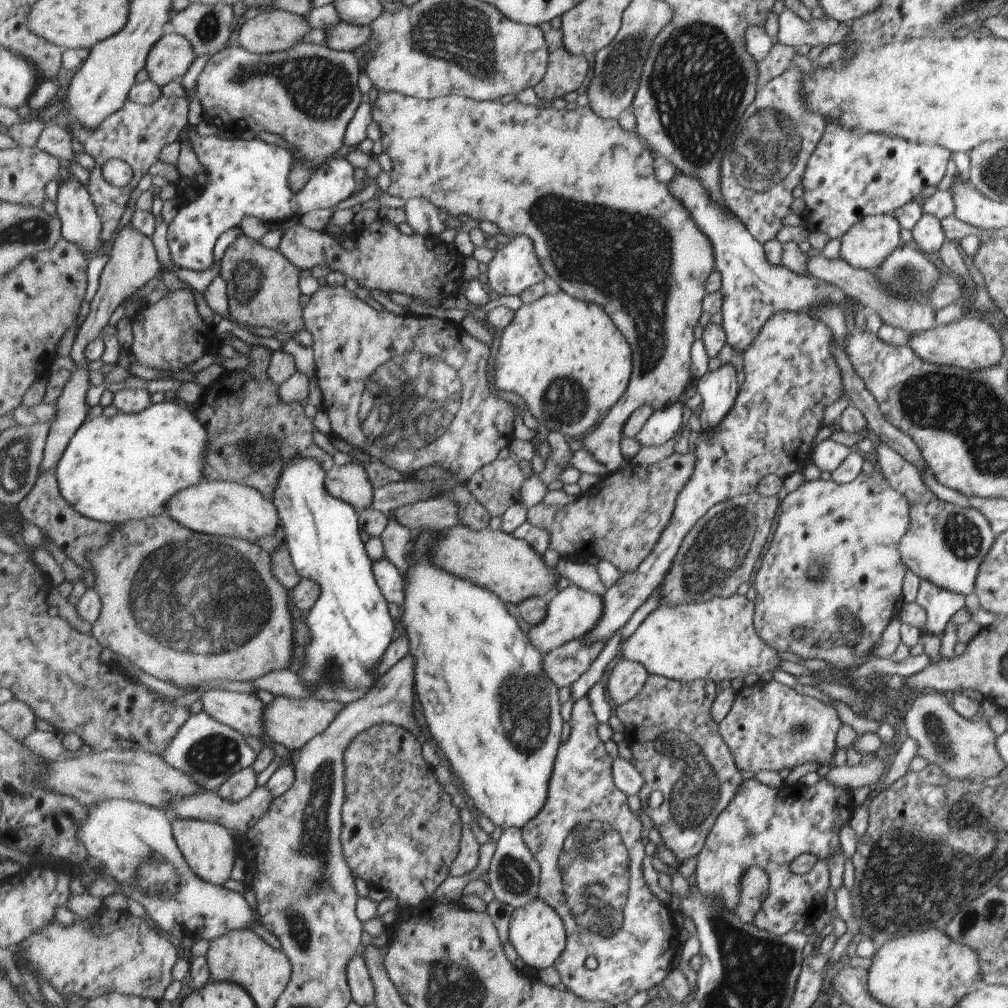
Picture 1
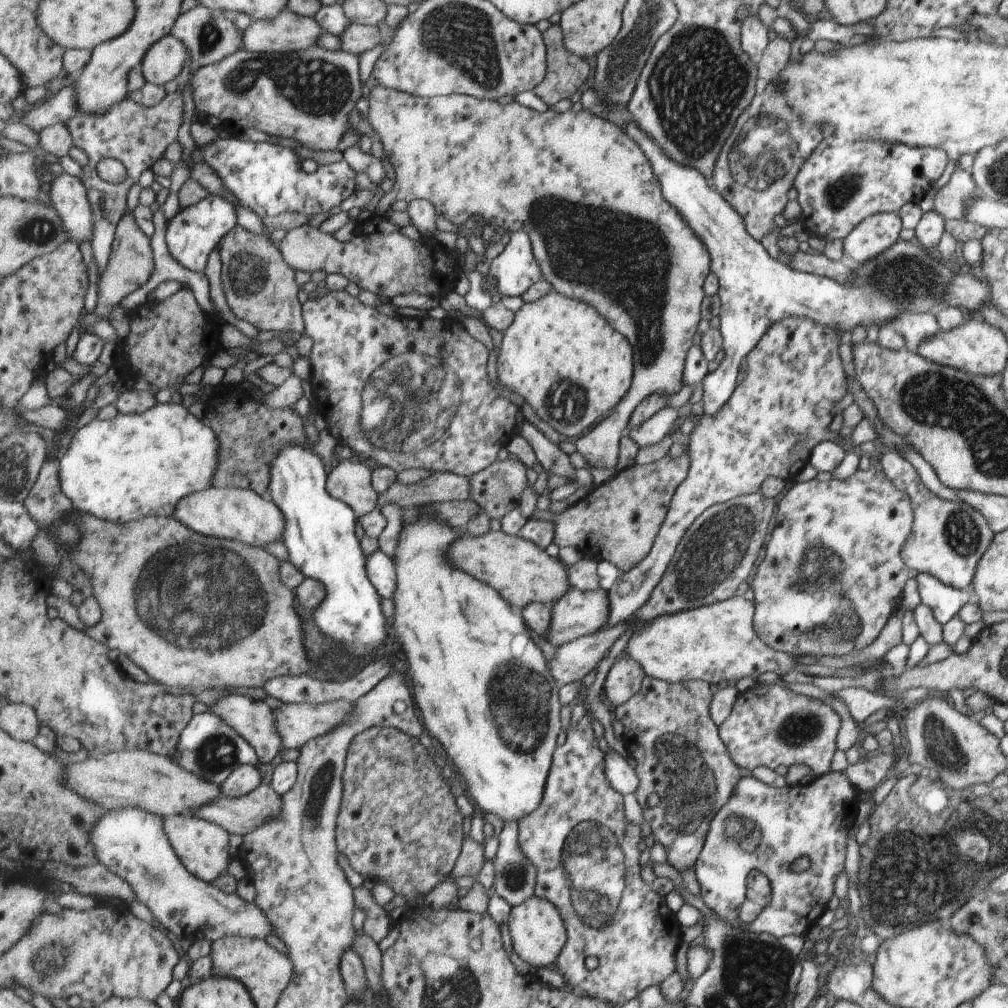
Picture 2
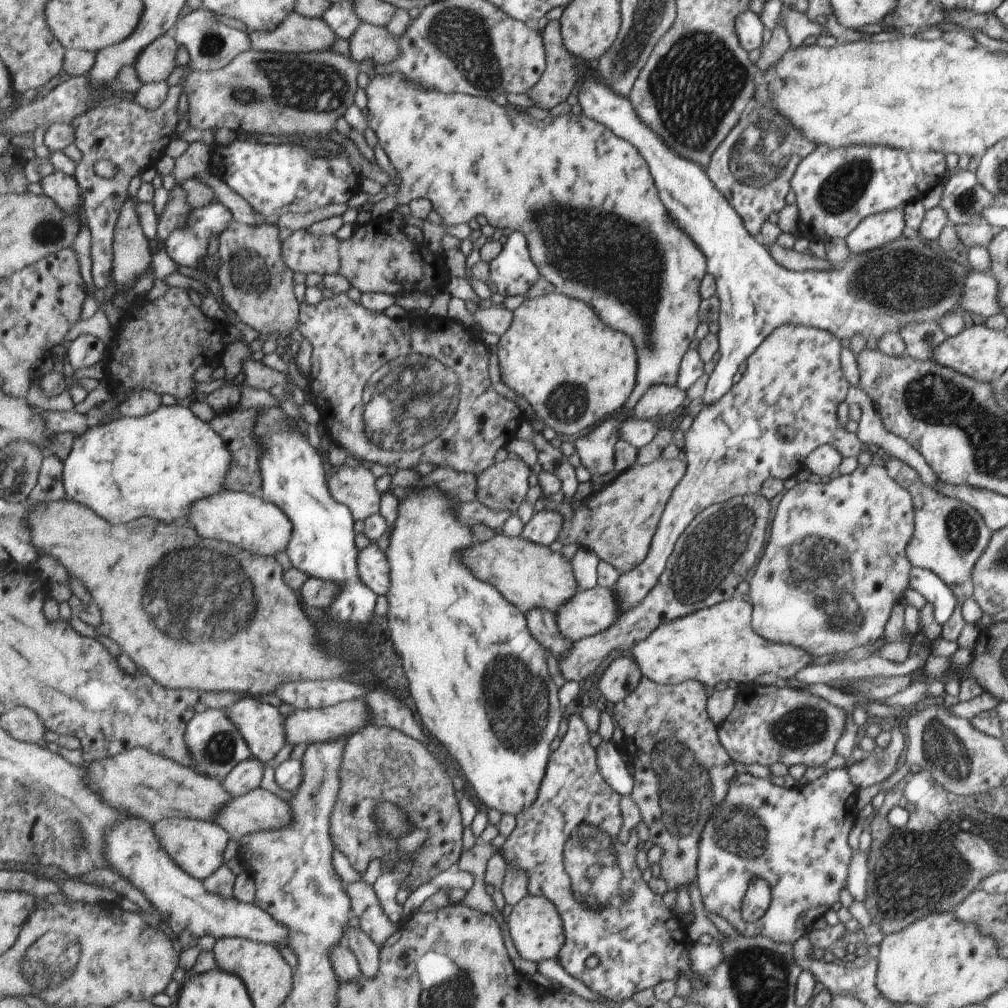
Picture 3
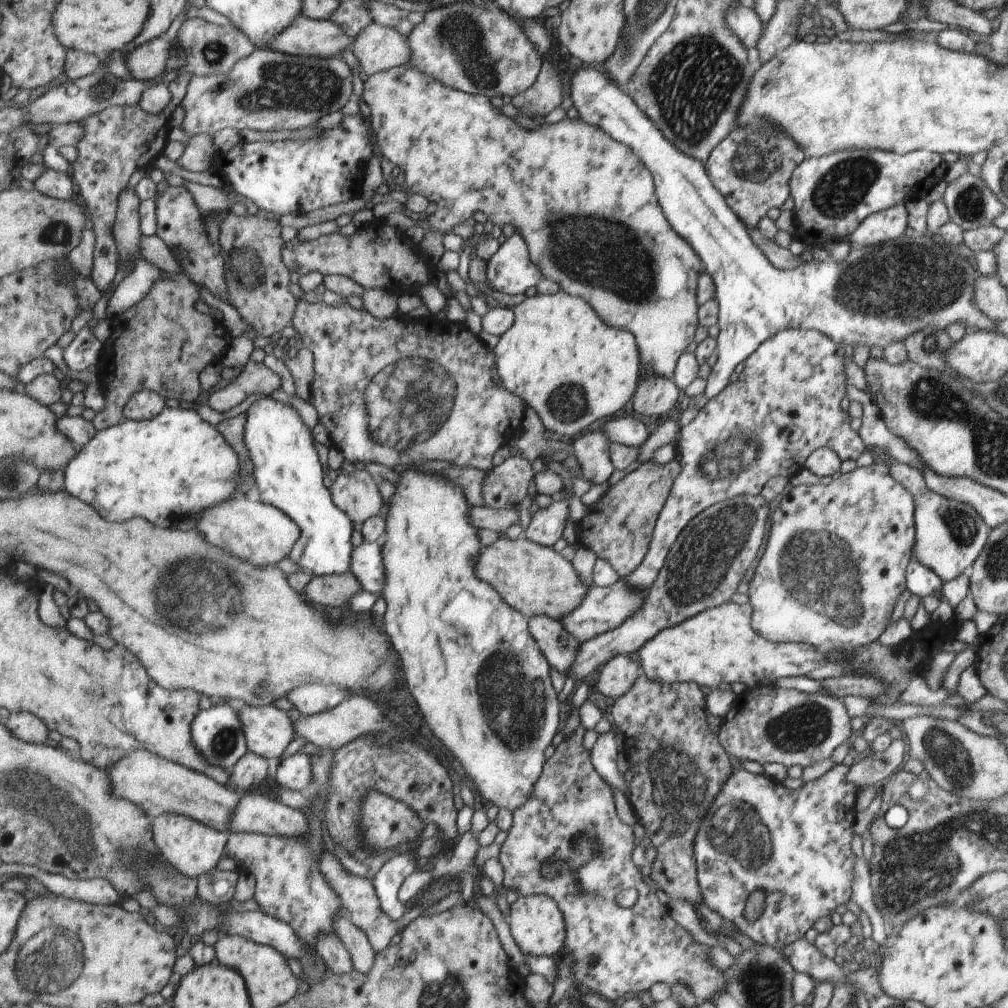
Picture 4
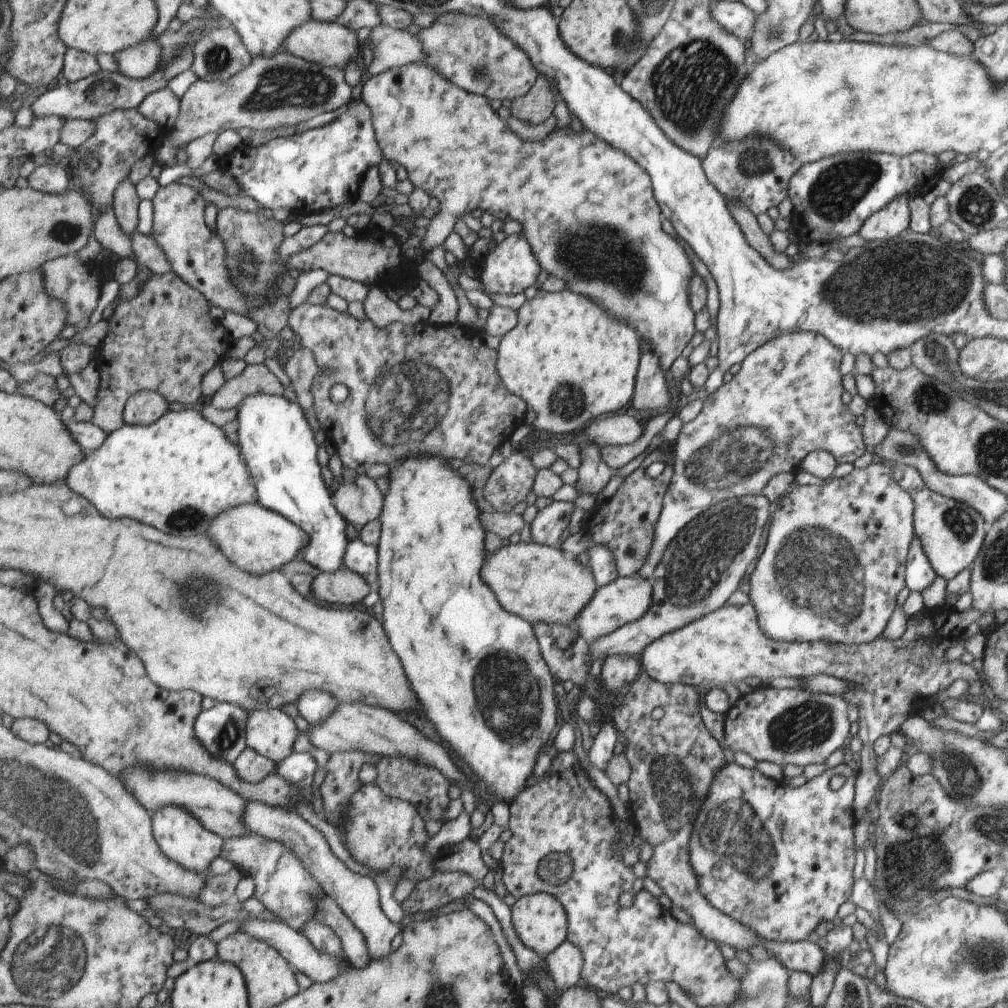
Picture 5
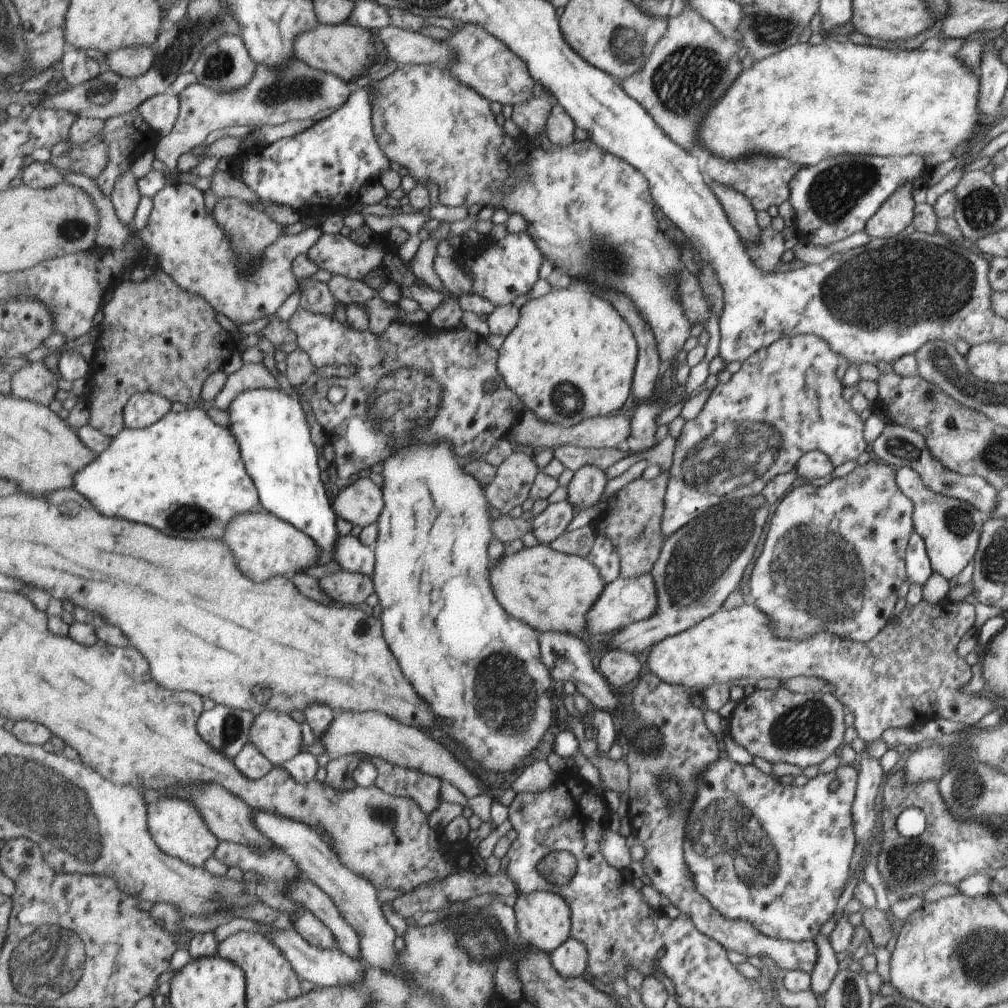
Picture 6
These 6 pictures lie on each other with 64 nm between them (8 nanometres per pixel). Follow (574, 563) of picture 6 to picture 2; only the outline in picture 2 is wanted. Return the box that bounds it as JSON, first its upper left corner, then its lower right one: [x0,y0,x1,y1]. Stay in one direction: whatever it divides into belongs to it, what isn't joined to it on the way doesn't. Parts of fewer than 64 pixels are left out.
[450,530,571,610]

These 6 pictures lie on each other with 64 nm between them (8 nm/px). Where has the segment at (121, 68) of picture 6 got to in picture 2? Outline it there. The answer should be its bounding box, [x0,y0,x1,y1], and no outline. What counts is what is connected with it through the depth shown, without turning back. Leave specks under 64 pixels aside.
[141,34,190,85]

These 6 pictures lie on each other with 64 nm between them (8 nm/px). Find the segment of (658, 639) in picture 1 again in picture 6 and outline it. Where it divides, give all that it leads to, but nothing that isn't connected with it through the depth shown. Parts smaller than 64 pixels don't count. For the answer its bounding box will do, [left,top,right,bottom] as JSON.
[644,598,995,747]

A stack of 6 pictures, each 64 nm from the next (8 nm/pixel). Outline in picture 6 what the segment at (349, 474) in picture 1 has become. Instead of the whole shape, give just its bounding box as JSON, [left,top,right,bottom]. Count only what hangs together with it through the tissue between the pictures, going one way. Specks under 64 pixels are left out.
[333,477,382,529]

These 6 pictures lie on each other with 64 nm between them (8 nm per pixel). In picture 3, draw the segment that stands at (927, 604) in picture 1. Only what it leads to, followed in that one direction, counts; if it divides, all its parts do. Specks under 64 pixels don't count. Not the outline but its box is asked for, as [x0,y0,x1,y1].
[909,567,955,623]

